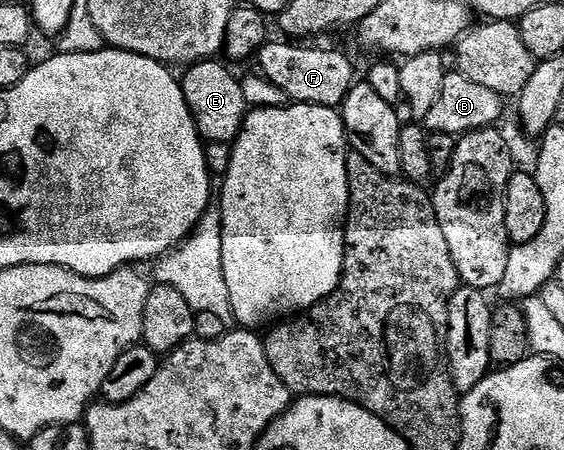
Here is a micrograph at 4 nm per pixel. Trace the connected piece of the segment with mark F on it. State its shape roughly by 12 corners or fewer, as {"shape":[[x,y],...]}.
{"shape":[[295,41],[259,51],[288,100],[342,108],[350,57]]}

